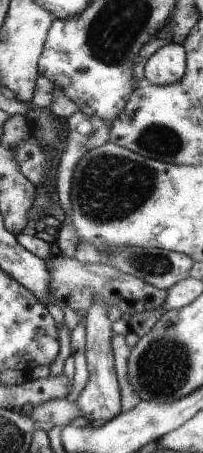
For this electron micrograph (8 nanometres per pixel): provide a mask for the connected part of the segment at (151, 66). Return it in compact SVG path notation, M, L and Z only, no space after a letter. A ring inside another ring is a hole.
M168 43L146 61L145 79L152 85L170 85L187 74L187 51L182 44Z

